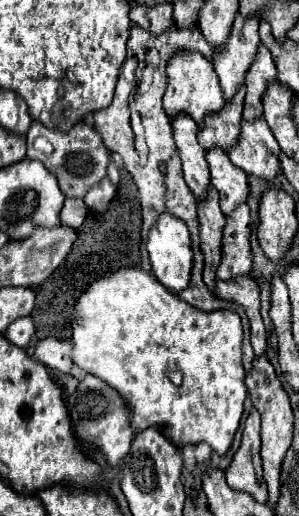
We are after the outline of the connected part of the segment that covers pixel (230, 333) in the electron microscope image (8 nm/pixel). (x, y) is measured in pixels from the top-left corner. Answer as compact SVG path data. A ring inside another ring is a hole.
M122 268L104 280L92 282L78 298L76 314L72 316L72 330L74 364L102 378L124 396L132 406L132 426L136 430L162 424L178 448L206 442L220 456L228 452L240 426L246 400L242 324L236 312L202 312L166 290L150 272L140 268Z

